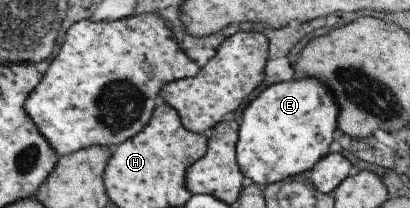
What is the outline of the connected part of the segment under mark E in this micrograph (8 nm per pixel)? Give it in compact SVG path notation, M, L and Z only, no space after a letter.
M314 78L276 83L254 97L239 121L239 137L235 157L240 172L255 185L264 188L288 177L303 177L312 167L328 154L328 148L338 135L338 107L328 89Z

